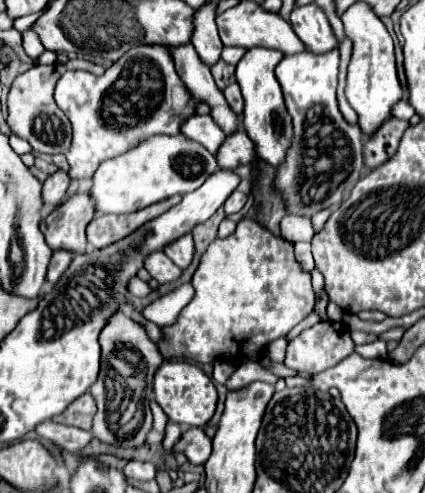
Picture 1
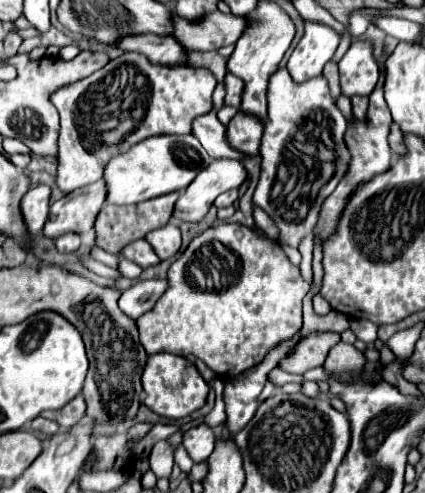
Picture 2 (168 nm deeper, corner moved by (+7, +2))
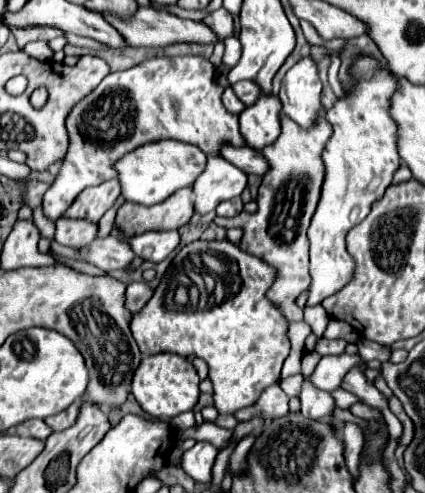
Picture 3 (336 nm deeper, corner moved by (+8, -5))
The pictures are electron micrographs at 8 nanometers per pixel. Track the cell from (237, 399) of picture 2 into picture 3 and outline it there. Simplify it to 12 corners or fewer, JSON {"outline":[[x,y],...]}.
{"outline":[[252,437],[236,443],[230,455],[230,473],[244,469]]}

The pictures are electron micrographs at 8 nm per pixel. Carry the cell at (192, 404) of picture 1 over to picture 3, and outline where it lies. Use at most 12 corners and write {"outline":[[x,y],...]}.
{"outline":[[172,353],[142,359],[132,395],[150,417],[194,409],[198,373]]}

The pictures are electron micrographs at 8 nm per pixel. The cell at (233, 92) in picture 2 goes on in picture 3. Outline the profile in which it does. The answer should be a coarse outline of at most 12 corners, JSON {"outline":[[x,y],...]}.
{"outline":[[252,81],[232,85],[236,97],[246,107],[260,97],[260,89]]}

